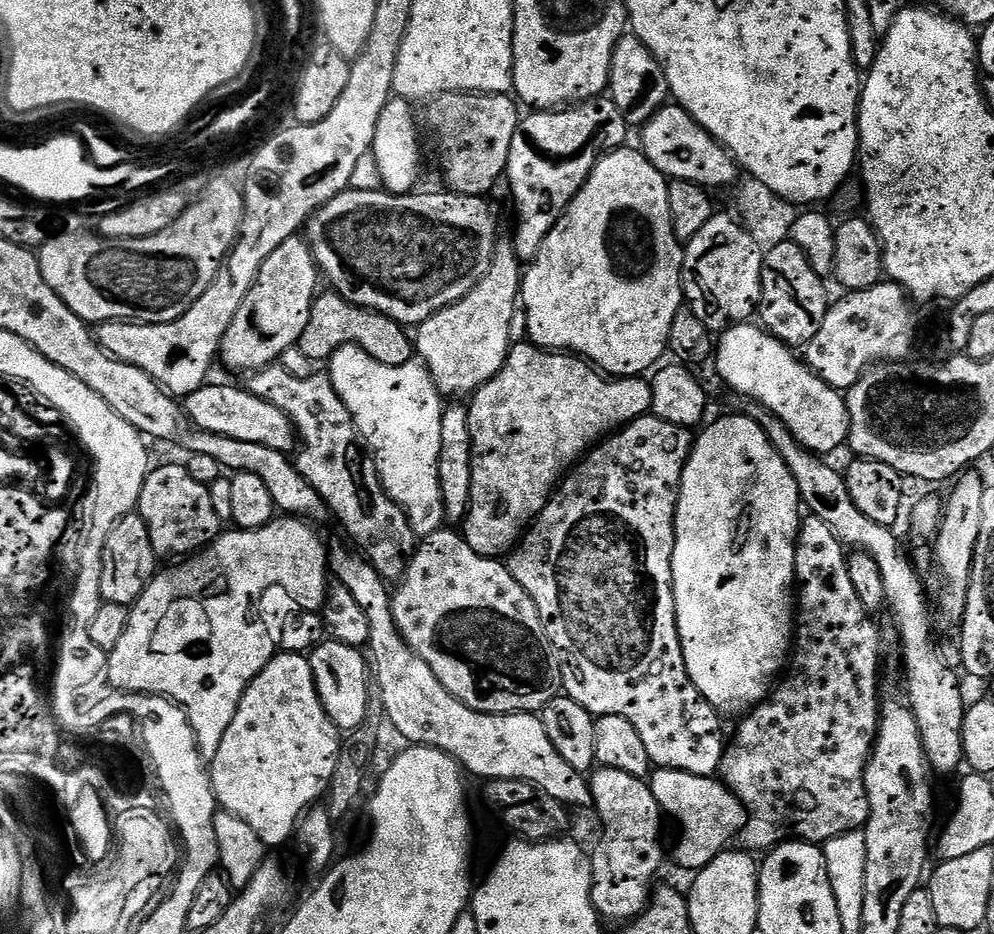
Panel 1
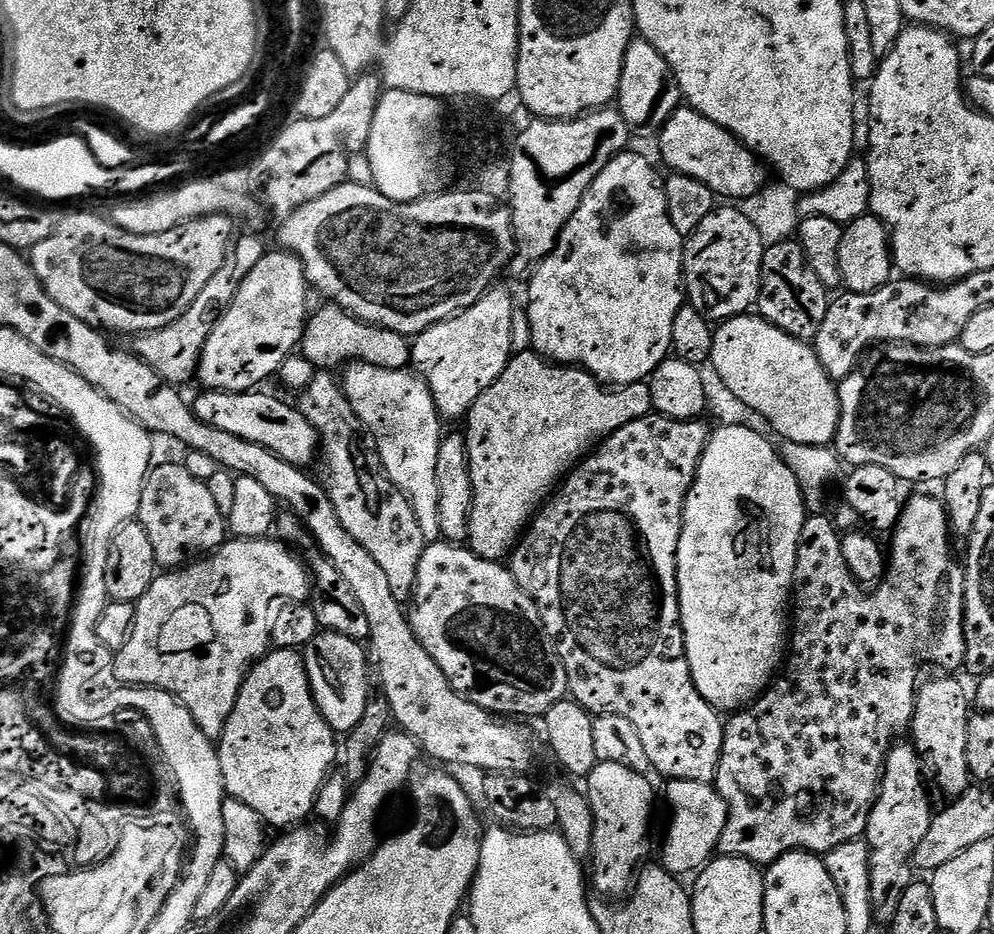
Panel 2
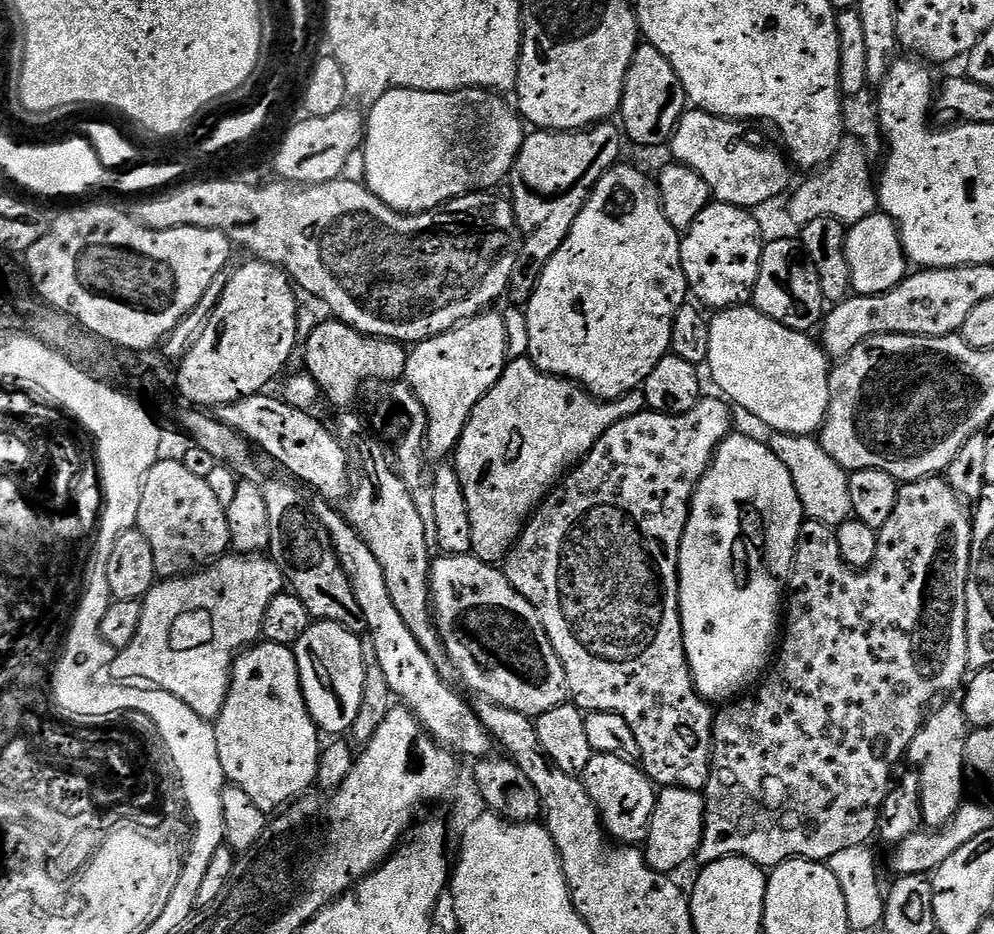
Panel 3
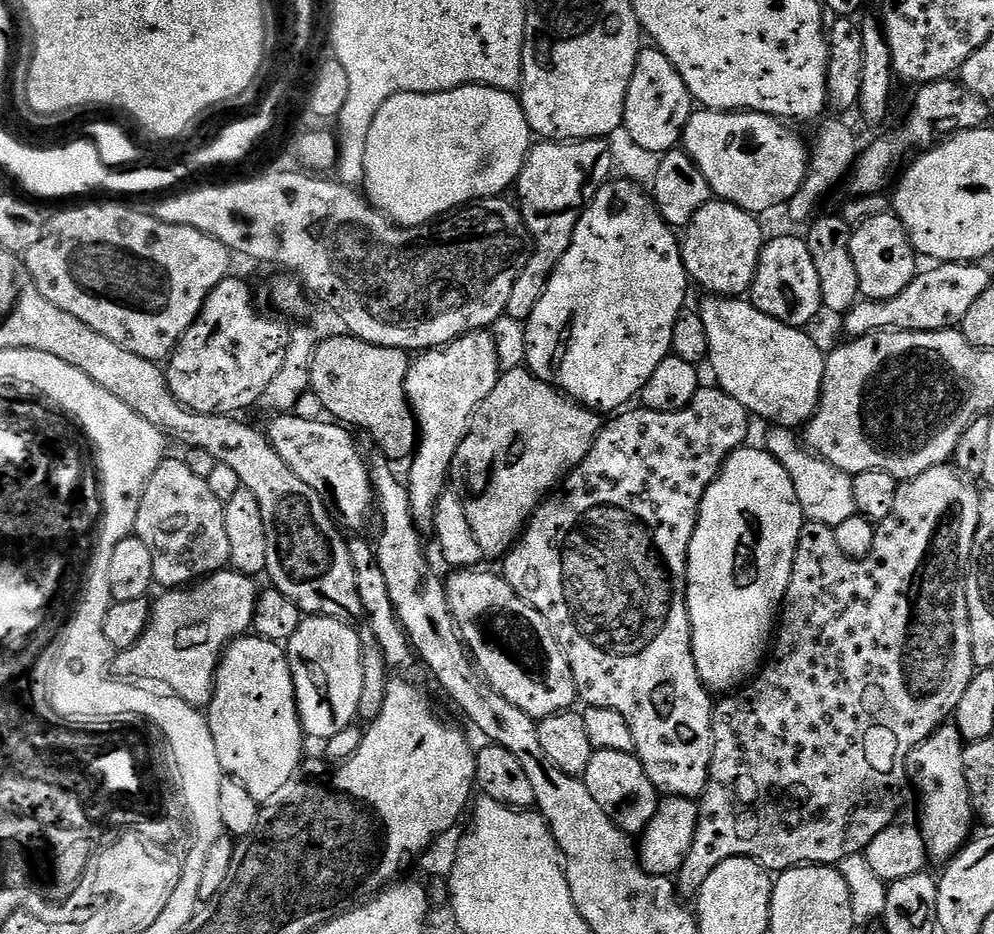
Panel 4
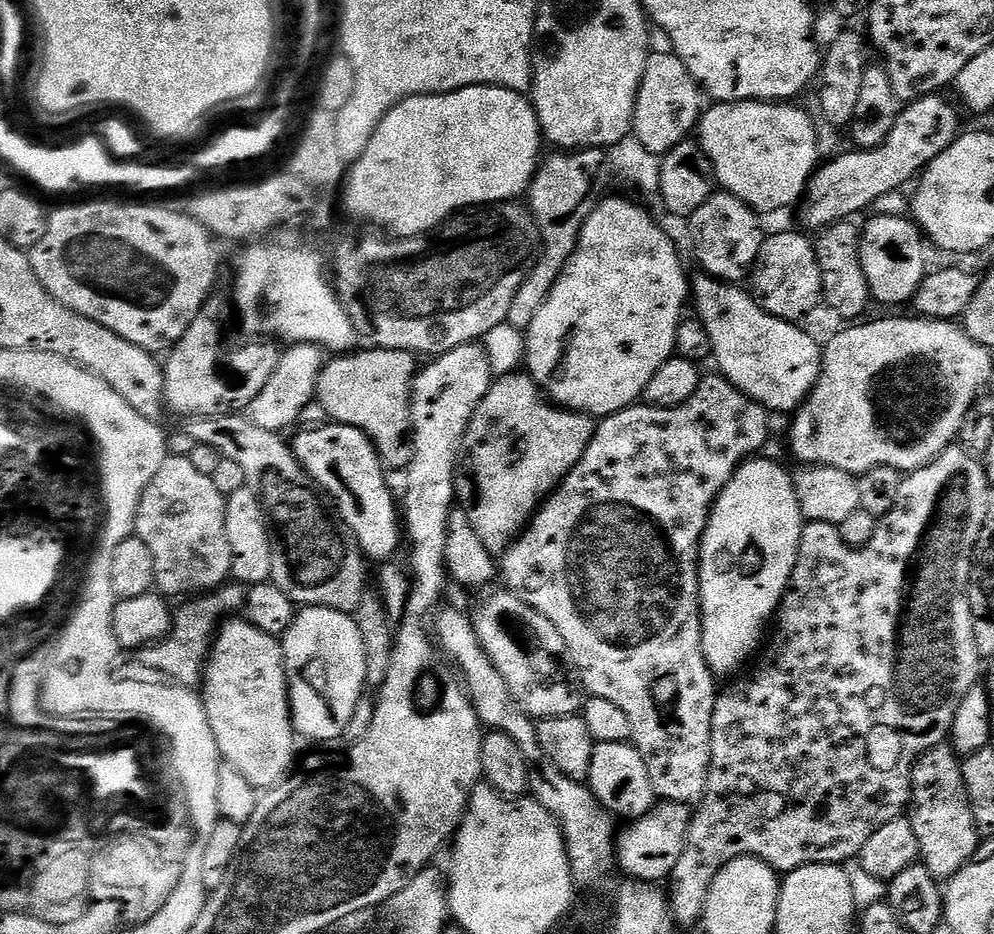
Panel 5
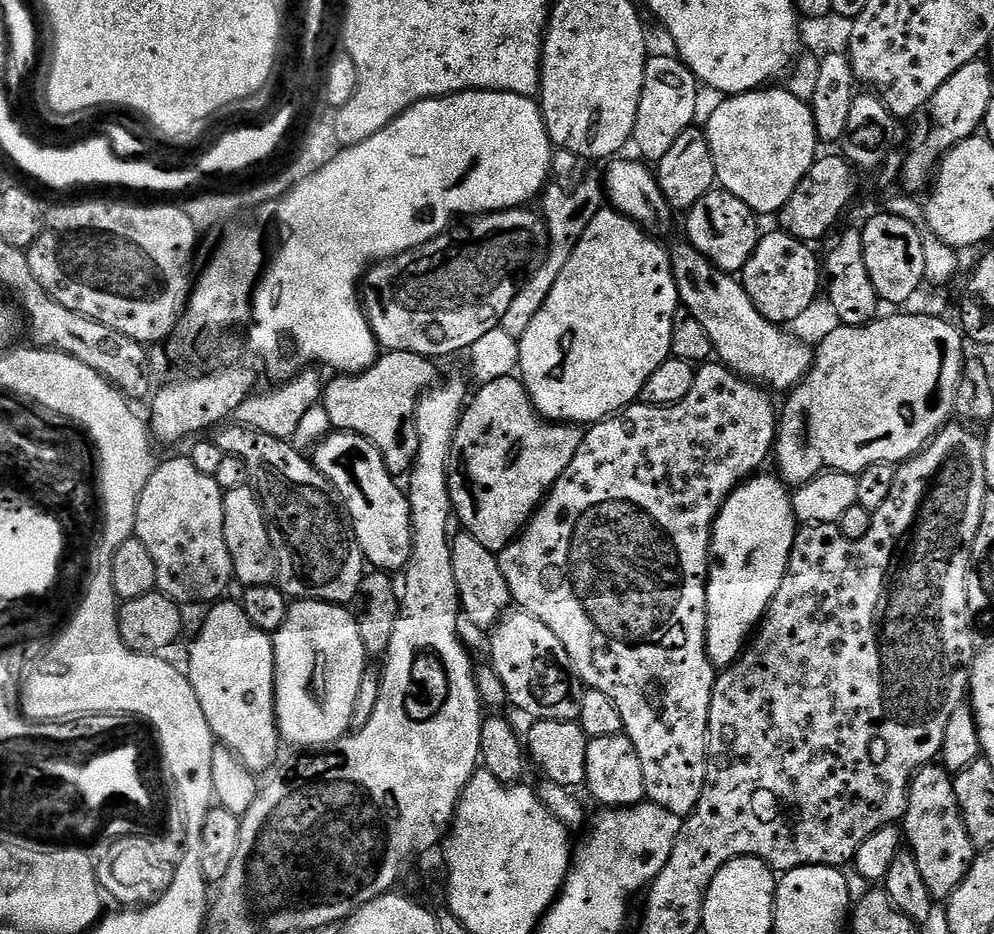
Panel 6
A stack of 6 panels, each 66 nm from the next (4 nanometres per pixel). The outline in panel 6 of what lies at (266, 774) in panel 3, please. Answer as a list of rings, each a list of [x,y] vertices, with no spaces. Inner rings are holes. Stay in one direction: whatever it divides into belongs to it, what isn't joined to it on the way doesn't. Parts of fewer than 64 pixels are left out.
[[[221,599],[207,609],[208,617],[188,652],[186,675],[202,706],[202,714],[206,714],[206,722],[210,722],[212,735],[254,774],[261,774],[279,758],[282,745],[280,726],[276,722],[276,655],[272,636],[258,630],[258,626],[246,618],[243,603],[236,601],[235,604],[228,599]]]

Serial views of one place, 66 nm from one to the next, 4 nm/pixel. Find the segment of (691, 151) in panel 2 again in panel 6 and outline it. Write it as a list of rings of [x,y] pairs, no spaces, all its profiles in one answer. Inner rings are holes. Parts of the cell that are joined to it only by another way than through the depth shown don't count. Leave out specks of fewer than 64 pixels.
[[[763,88],[742,95],[725,97],[712,112],[705,136],[716,164],[717,183],[727,192],[741,198],[756,215],[777,215],[818,158],[817,127],[811,105],[796,96],[791,89]]]

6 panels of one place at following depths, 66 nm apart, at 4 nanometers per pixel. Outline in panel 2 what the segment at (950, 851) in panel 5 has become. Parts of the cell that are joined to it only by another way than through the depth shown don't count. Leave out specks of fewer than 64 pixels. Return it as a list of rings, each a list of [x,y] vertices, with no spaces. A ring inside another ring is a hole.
[[[940,674],[937,680],[926,680],[919,685],[916,693],[916,709],[912,715],[910,740],[920,753],[927,771],[931,775],[932,772],[936,775],[937,786],[948,795],[948,798],[955,798],[964,795],[970,787],[970,773],[966,762],[970,696],[969,693],[968,696],[964,693],[963,686],[951,675]]]

